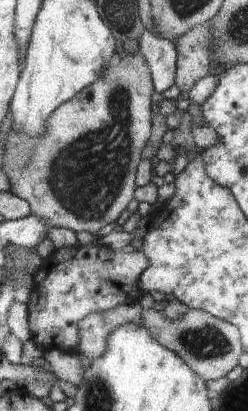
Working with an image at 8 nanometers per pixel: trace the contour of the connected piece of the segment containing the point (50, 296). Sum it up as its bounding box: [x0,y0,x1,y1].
[26,242,150,352]

